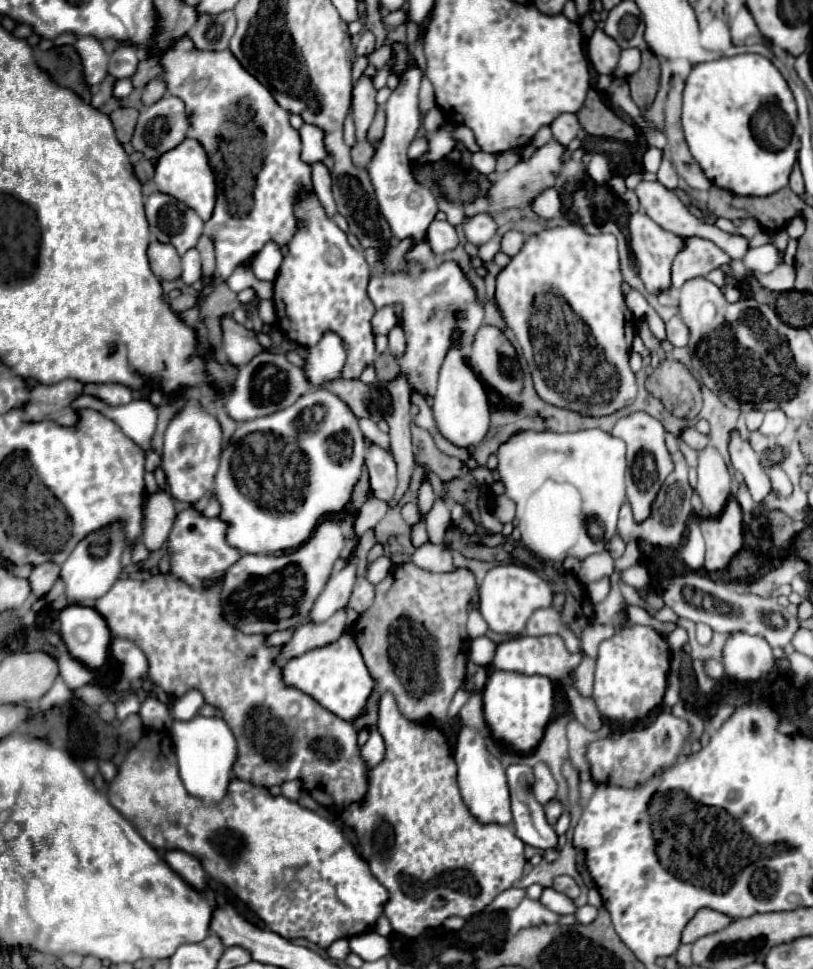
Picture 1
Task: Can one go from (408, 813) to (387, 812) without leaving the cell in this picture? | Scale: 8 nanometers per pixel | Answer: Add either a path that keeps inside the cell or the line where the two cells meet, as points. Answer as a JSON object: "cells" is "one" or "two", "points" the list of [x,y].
{"cells":"one","points":[[393,805]]}

